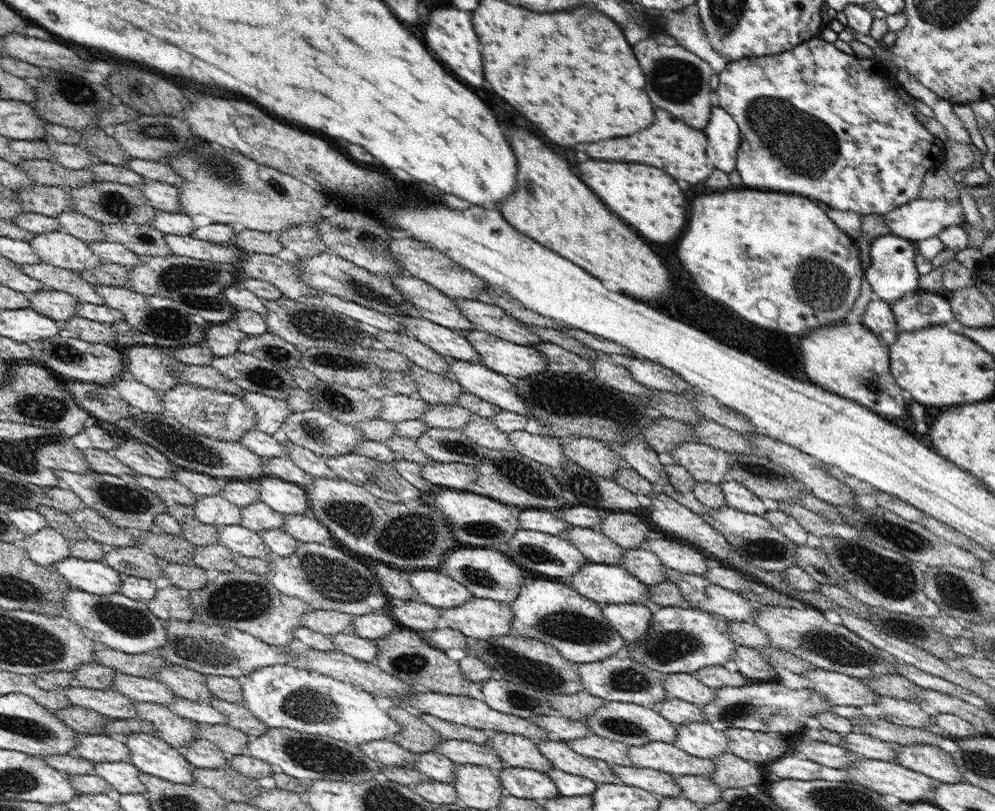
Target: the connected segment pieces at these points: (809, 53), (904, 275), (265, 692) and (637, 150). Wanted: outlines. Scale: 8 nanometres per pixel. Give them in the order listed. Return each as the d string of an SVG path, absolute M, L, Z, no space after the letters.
M816 36L785 50L785 52L773 54L773 56L749 56L735 60L735 62L728 62L723 67L723 71L718 73L717 79L717 90L713 94L714 105L717 104L719 108L725 110L738 126L739 148L737 148L735 172L739 172L739 176L747 188L775 190L775 192L789 190L791 194L799 194L799 196L804 196L814 202L822 202L829 208L856 212L861 216L866 214L883 216L893 208L919 198L923 175L941 163L943 142L929 134L919 123L917 110L909 99L910 96L896 81L896 78L889 74L886 67L875 59L858 59L853 55L840 52L839 49L833 47L833 44L819 40Z
M887 234L871 240L868 252L870 263L864 270L863 276L869 283L875 299L885 301L887 304L902 296L919 291L917 286L918 272L914 265L914 243L895 235Z
M288 665L265 666L237 679L242 692L239 704L269 729L285 728L321 735L354 746L370 740L389 740L400 731L392 711L376 707L374 696L312 668L299 670Z
M655 108L655 118L649 128L635 132L631 136L625 136L625 138L607 138L607 140L597 140L593 144L587 144L585 154L591 158L599 158L599 160L651 164L667 172L671 178L685 180L689 184L697 184L705 180L713 170L713 164L705 156L705 146L707 146L707 140L703 132L693 130L685 126L683 122L679 122L677 118L673 118L669 112Z

